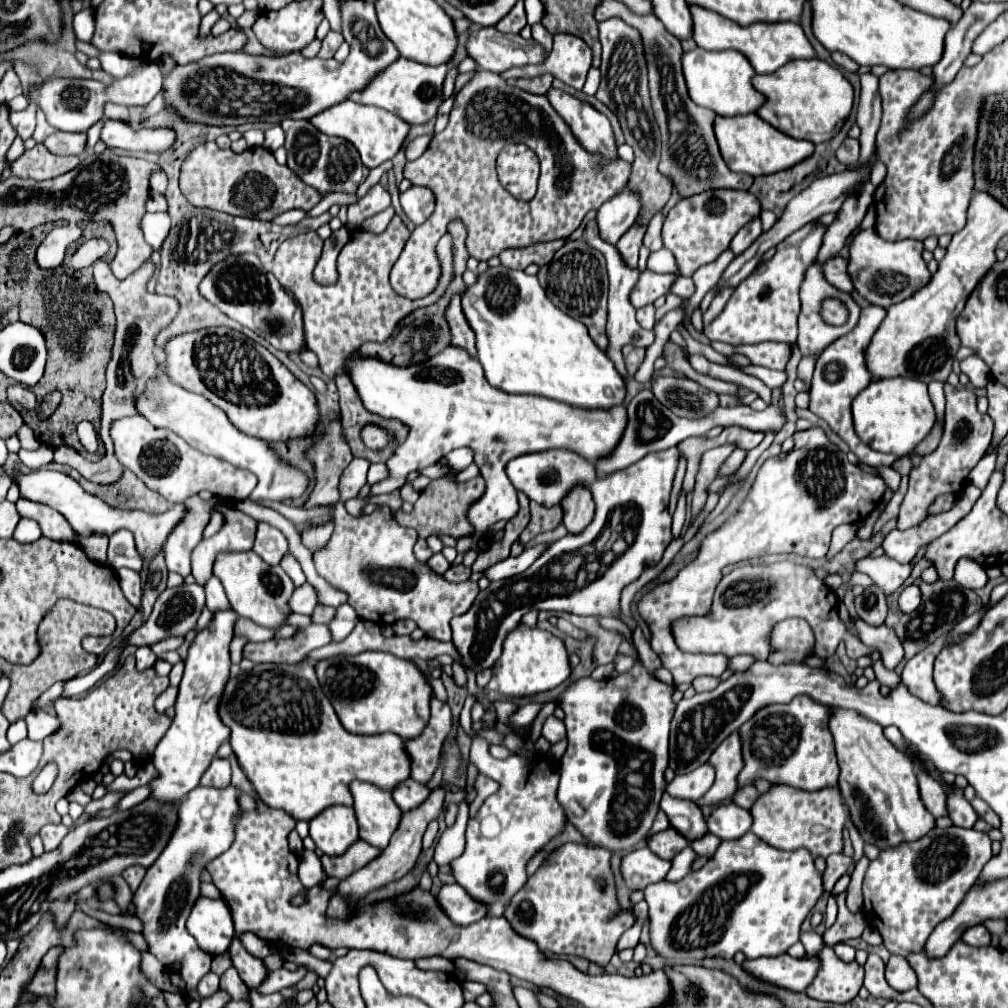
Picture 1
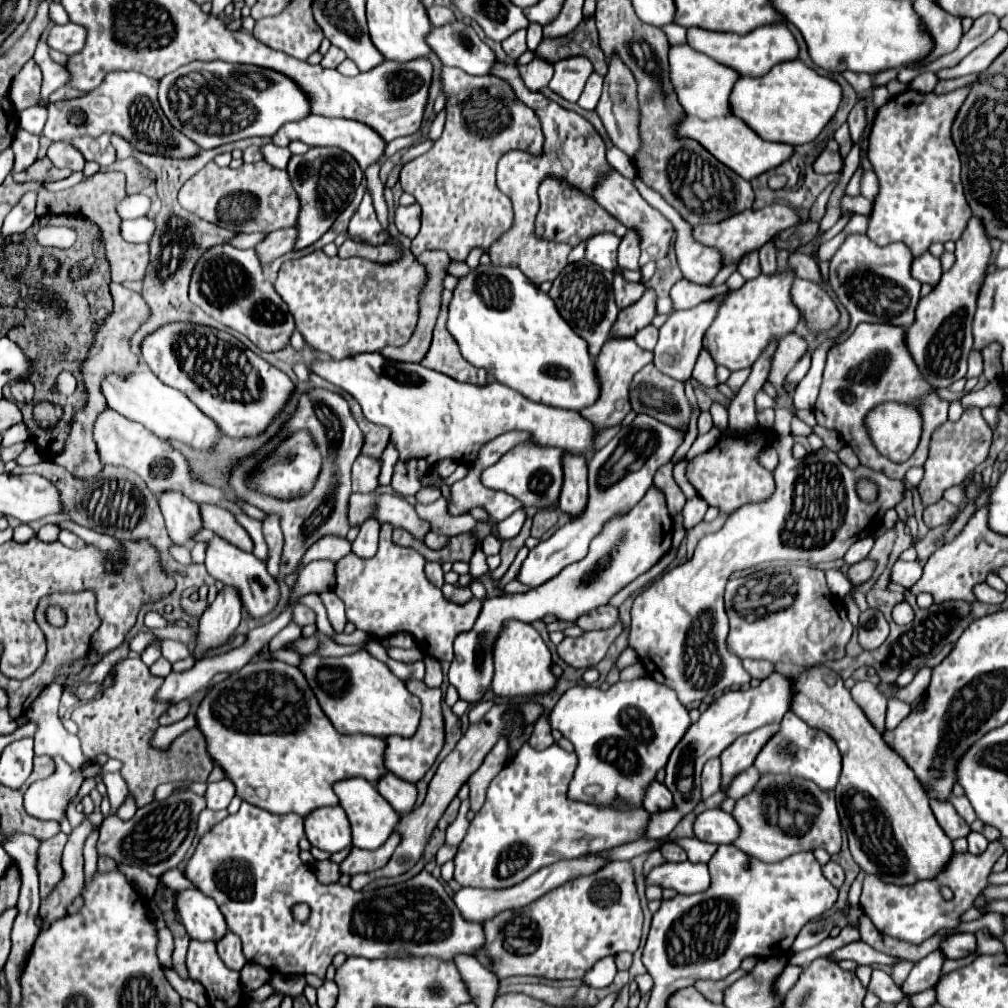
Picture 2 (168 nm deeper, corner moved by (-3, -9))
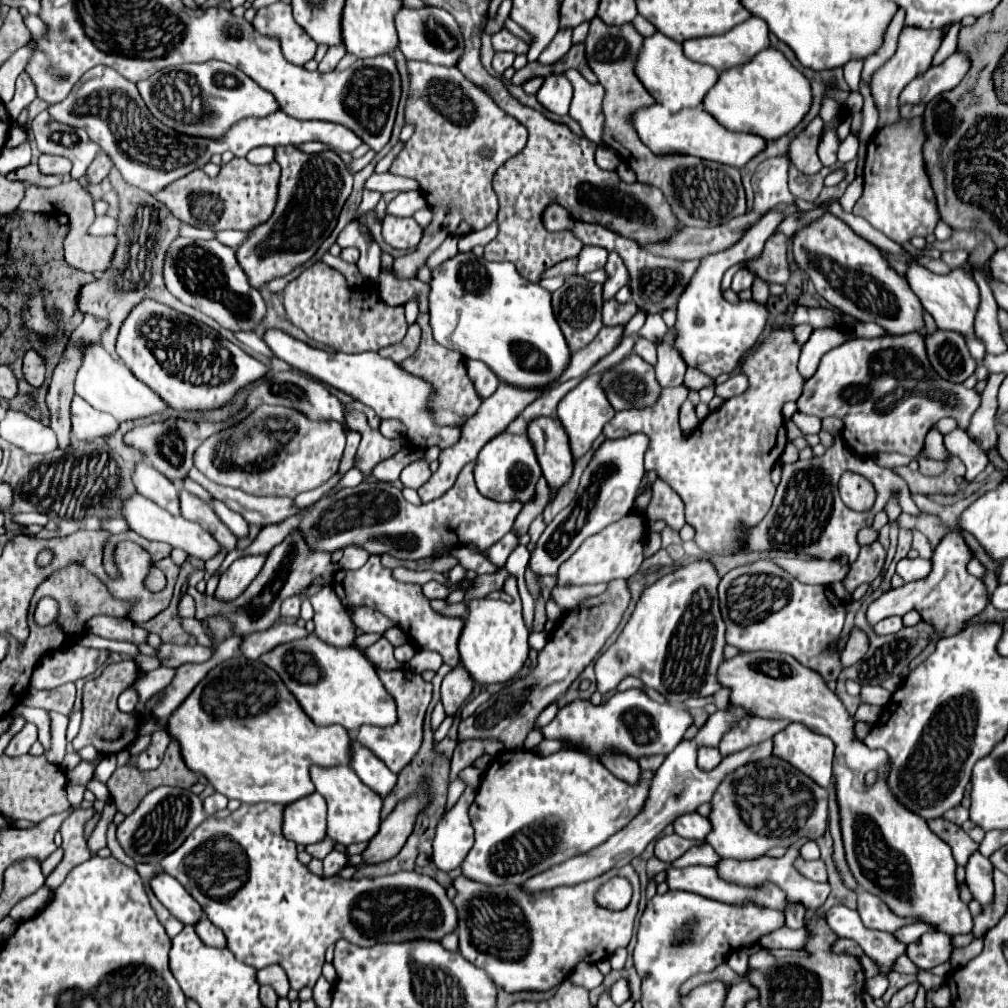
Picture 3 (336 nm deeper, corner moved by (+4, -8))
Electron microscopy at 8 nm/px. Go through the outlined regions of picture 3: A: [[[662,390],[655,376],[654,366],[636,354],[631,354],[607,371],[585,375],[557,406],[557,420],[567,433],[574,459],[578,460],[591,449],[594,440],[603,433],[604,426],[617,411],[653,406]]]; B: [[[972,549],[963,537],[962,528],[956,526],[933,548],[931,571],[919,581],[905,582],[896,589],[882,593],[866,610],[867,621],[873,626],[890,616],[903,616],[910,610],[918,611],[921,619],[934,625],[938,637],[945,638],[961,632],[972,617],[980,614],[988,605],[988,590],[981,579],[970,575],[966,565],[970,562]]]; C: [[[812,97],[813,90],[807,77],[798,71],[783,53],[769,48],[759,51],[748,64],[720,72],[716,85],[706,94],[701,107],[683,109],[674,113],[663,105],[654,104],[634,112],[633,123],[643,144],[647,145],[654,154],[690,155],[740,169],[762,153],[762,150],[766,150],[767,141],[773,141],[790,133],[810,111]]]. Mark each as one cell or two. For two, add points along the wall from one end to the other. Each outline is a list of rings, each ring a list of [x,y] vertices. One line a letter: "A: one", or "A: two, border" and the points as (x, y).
A: two, border (605, 371), (600, 380), (601, 388), (607, 400), (616, 411)
B: one
C: two, border (701, 107), (707, 110), (726, 128), (757, 134), (766, 141)

